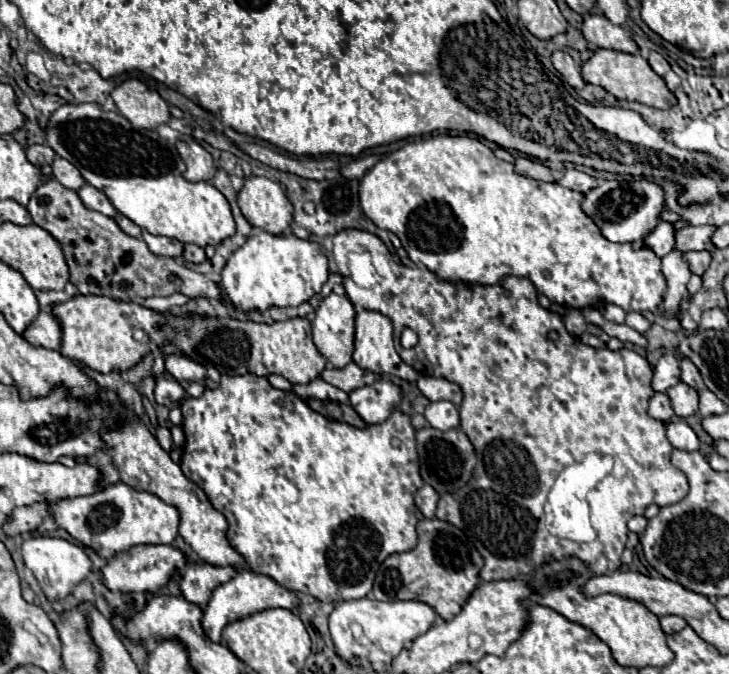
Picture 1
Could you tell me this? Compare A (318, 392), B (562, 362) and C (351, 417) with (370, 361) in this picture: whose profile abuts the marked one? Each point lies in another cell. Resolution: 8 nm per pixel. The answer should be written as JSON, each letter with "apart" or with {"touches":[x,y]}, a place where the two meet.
{"A":"apart","B":{"touches":[390,322]},"C":"apart"}

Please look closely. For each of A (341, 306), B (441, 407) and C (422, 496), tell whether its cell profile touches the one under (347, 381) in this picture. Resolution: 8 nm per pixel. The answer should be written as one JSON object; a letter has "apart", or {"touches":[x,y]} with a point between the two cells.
{"A":{"touches":[340,367]},"B":"apart","C":"apart"}

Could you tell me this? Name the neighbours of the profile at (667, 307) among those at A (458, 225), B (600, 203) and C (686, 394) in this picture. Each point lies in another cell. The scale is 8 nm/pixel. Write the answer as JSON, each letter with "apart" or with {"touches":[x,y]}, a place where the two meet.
{"A":{"touches":[665,285]},"B":"apart","C":"apart"}

